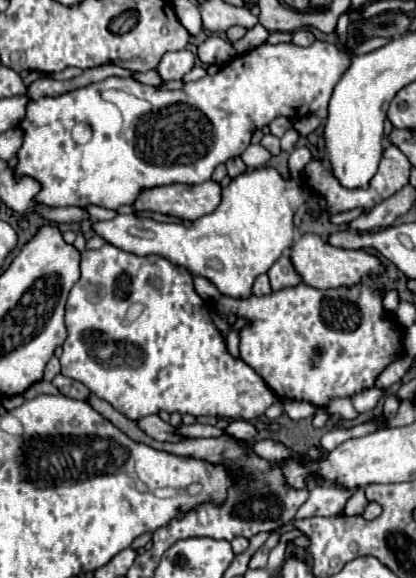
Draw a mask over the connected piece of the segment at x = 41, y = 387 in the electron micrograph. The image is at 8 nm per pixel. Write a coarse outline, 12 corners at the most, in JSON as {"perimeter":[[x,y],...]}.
{"perimeter":[[41,380],[23,394],[31,400],[39,394],[57,394],[51,382]]}

